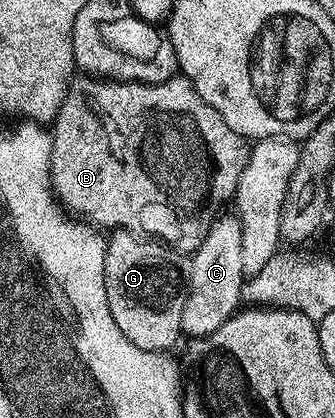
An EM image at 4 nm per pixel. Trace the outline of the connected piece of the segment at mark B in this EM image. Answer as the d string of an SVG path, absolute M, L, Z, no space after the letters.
M87 74L76 75L72 80L69 90L65 94L65 102L61 106L61 110L55 115L53 121L53 131L51 132L51 187L55 194L55 199L68 213L76 212L79 216L84 216L88 220L88 225L94 226L96 229L111 228L110 230L126 230L132 234L142 234L147 238L154 238L156 241L162 242L168 248L174 248L175 251L184 254L194 254L201 246L201 242L205 242L205 234L209 234L209 226L220 215L223 203L230 201L234 197L237 190L237 182L241 178L241 170L245 170L247 159L251 149L248 141L241 134L237 134L233 130L233 126L229 126L229 122L225 122L225 118L221 118L221 114L217 114L217 110L213 110L213 106L209 106L209 102L205 102L205 98L201 98L201 94L197 94L197 90L189 81L183 79L182 75L176 74L170 80L161 82L160 84L137 84L134 82L116 82L106 78L92 78Z

